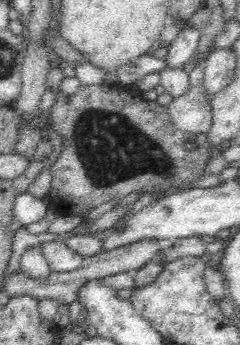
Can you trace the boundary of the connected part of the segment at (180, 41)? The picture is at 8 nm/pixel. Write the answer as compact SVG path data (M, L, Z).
M185 26L181 29L179 36L168 47L165 57L165 69L183 68L198 51L198 43L201 33L195 27Z

